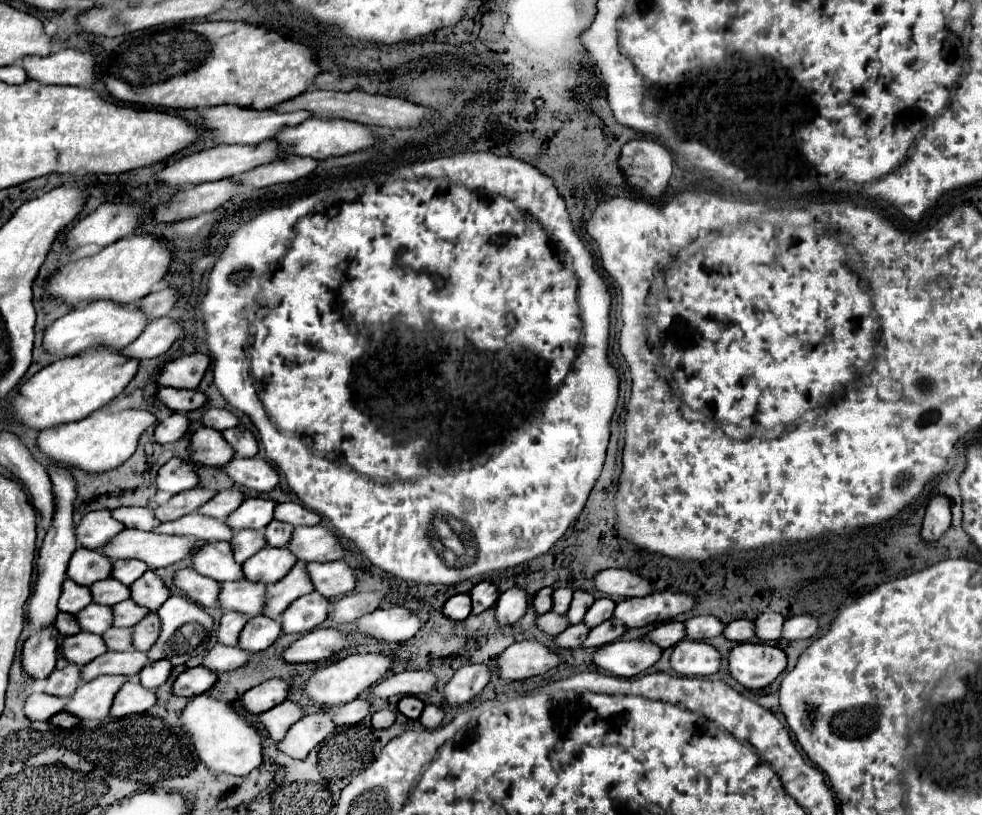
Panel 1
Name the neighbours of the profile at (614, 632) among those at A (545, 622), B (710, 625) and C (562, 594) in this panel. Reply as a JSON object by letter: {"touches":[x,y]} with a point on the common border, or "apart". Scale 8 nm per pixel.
{"A":"apart","B":"apart","C":"apart"}

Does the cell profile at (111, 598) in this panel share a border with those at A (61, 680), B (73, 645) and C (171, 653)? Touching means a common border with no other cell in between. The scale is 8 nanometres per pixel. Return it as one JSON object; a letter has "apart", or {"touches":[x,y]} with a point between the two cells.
{"A":"apart","B":"apart","C":"apart"}

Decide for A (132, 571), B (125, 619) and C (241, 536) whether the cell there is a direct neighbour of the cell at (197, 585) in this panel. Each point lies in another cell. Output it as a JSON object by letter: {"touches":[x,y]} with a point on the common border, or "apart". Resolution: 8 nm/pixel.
{"A":"apart","B":"apart","C":"apart"}

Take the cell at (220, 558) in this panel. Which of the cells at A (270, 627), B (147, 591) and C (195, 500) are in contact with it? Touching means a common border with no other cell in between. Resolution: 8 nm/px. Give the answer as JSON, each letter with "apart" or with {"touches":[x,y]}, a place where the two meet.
{"A":"apart","B":"apart","C":"apart"}

